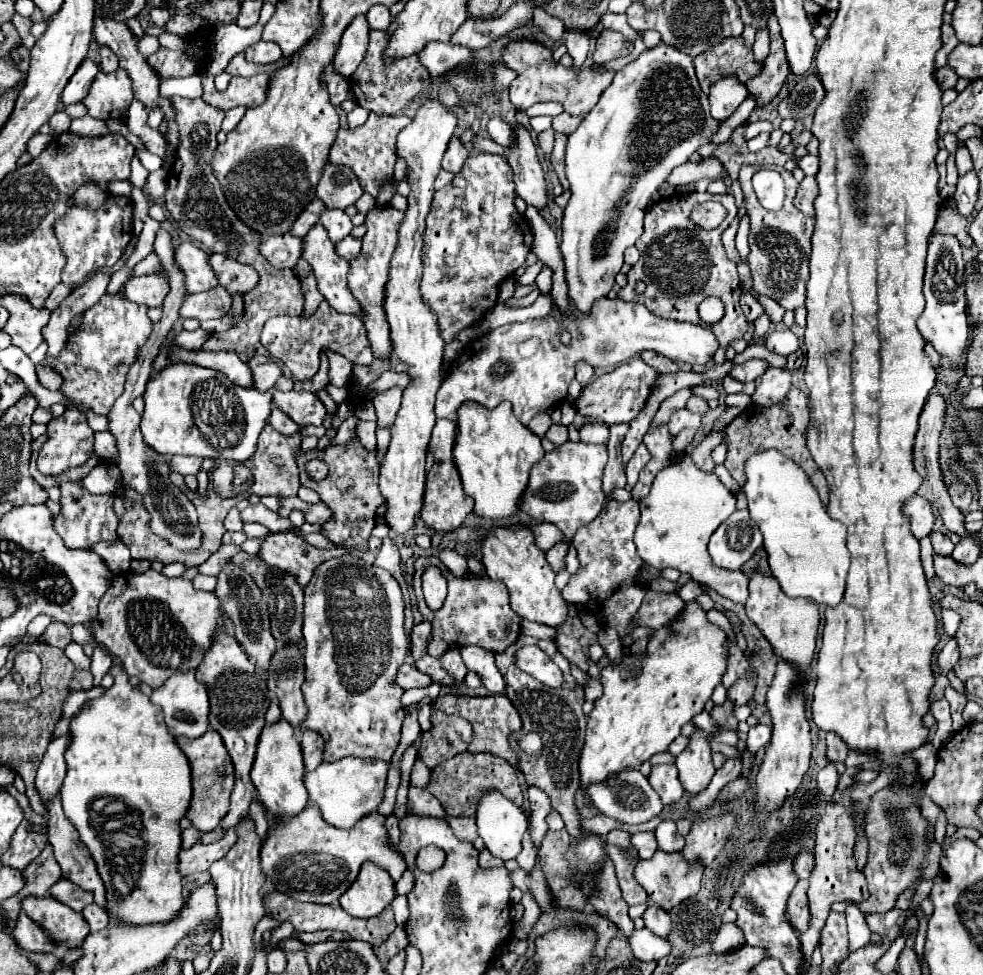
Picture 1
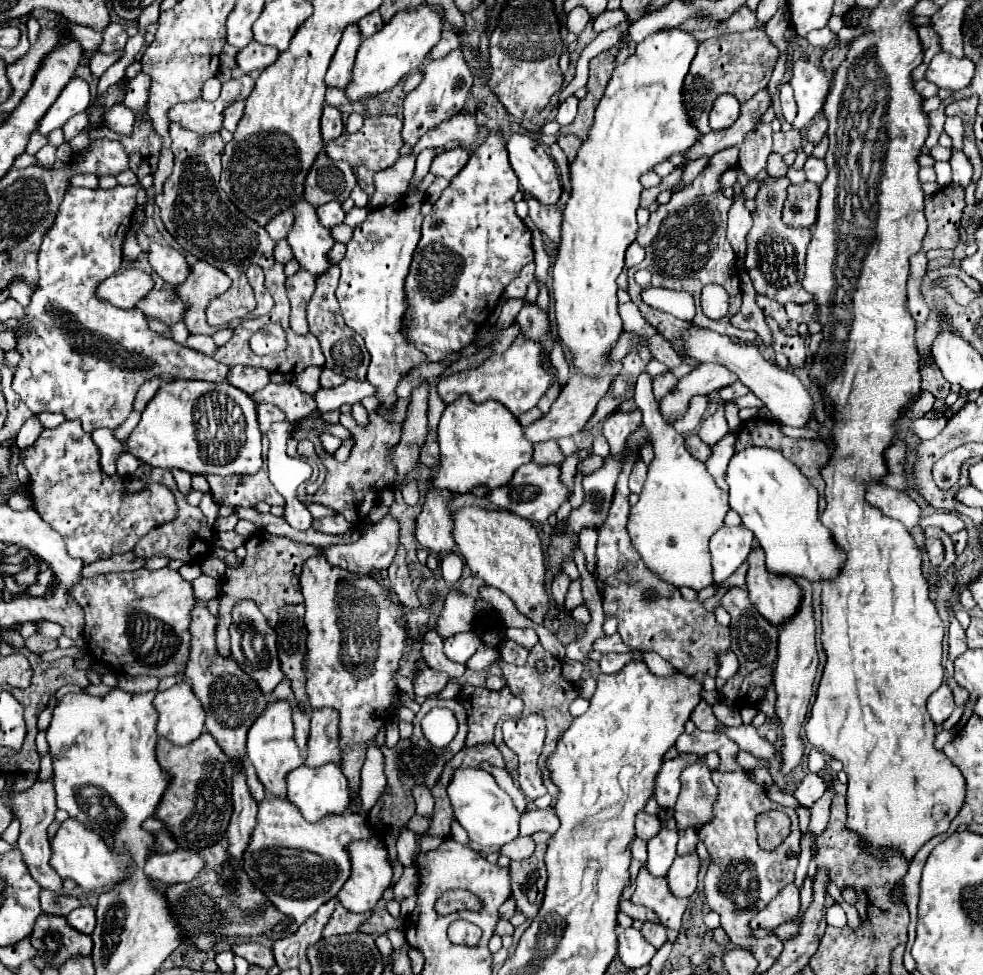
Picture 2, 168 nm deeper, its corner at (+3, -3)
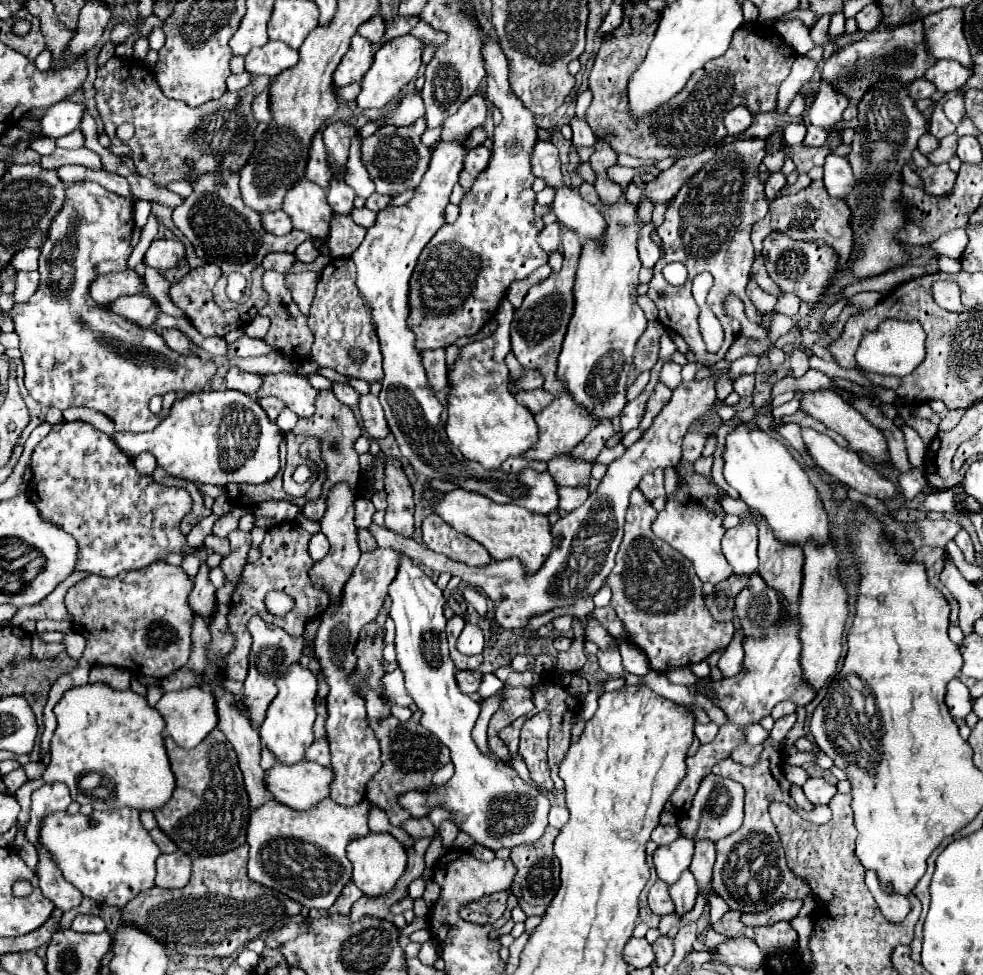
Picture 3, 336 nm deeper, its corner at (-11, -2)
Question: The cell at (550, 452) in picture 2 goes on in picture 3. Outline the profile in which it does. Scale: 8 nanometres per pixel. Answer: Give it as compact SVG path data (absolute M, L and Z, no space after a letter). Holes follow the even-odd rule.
M570 453L556 455L556 459L548 461L548 473L556 479L562 487L578 487L590 481L592 463L584 459L576 459Z

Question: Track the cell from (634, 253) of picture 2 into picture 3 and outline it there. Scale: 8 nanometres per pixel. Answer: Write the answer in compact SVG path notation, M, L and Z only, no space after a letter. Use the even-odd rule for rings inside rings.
M646 225L638 239L638 253L644 267L654 267L656 261L660 259L660 247L650 239L650 233L652 233L652 225Z

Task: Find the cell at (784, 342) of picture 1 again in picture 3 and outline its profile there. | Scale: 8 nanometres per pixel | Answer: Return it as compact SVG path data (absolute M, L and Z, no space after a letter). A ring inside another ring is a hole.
M845 298L844 301L843 299L837 301L835 304L831 305L824 317L823 317L823 323L826 324L831 324L833 322L835 322L838 318L838 316L840 315L841 311L843 310L844 306L846 303L848 303L850 300L850 298Z

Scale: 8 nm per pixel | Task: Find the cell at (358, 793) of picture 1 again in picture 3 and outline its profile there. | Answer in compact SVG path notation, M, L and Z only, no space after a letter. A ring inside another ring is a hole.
M302 761L296 765L276 763L266 777L266 787L272 791L274 799L296 809L308 811L316 807L320 799L330 797L332 769L326 769L312 761Z

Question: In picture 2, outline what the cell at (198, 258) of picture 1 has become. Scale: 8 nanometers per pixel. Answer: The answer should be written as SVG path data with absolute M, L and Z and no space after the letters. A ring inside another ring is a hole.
M150 244L148 250L148 262L152 266L152 270L168 284L178 286L182 284L182 280L186 280L186 274L190 272L184 256L180 252L176 252L170 246L162 246L162 244Z

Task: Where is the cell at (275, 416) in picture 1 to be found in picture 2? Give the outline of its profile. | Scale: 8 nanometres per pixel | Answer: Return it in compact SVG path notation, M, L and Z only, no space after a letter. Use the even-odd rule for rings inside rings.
M258 404L256 412L258 412L258 424L260 424L262 432L266 432L272 422L284 420L284 412L278 410L278 406L274 406L274 404Z

